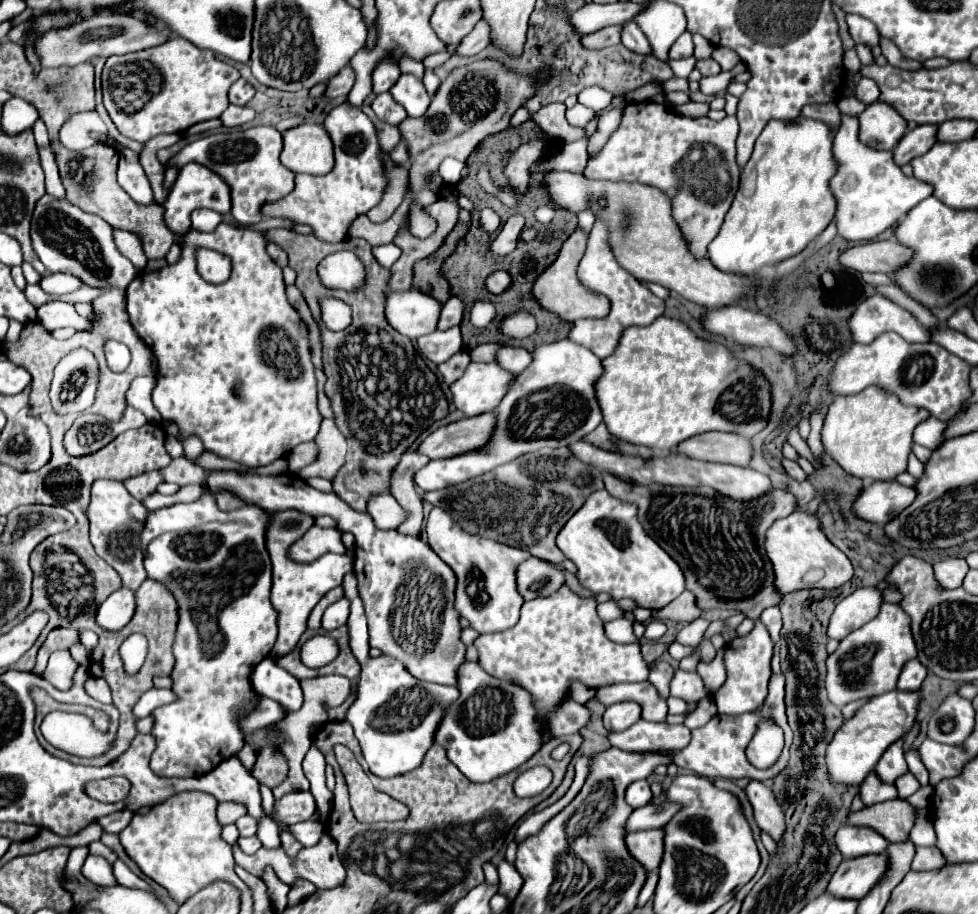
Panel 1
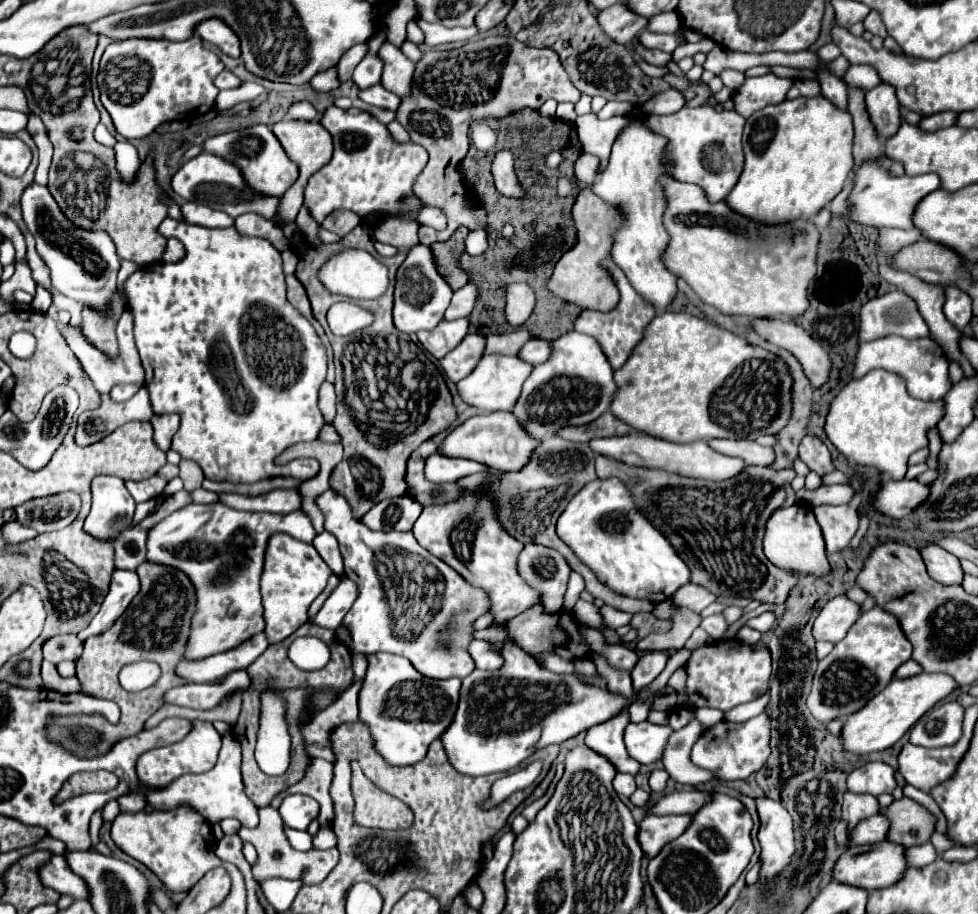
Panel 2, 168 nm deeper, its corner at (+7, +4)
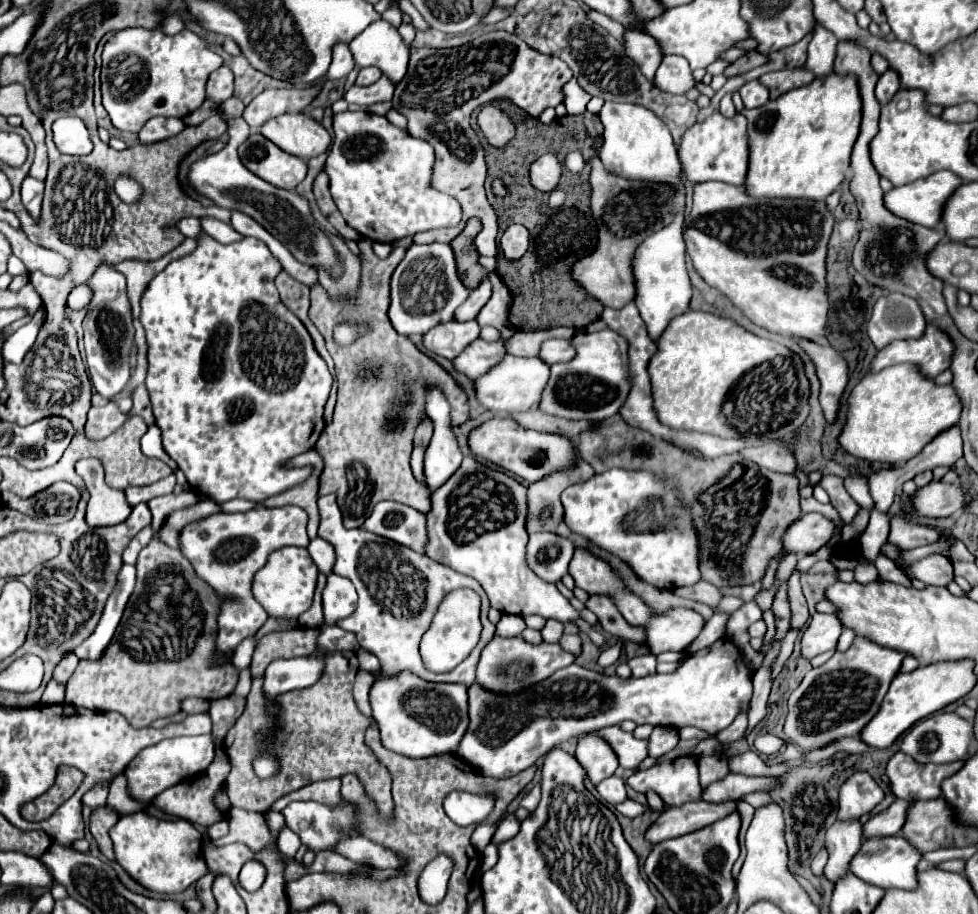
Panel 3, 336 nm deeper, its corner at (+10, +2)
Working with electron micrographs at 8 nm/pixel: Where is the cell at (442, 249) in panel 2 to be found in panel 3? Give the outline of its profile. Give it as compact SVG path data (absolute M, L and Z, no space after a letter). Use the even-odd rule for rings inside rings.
M468 220L466 228L450 242L456 258L456 268L460 274L460 280L466 288L474 288L480 284L482 278L486 278L486 270L478 264L478 250L474 246L474 236L480 230L478 220Z

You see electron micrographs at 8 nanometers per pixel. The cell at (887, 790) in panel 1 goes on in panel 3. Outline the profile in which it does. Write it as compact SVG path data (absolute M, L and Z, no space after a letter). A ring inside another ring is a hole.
M858 818L852 820L836 820L826 832L826 848L830 852L828 864L824 868L826 878L836 882L842 874L846 874L846 866L850 858L860 850L862 842L862 824Z

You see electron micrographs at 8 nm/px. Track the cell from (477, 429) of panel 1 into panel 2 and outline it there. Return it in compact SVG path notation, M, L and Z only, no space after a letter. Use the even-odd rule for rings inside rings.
M491 412L491 414L479 414L469 418L465 424L457 426L439 446L439 452L445 456L457 456L457 458L469 458L481 464L487 464L493 470L501 472L517 472L527 462L529 456L533 456L533 448L537 448L541 440L529 436L521 424L515 420L511 412Z

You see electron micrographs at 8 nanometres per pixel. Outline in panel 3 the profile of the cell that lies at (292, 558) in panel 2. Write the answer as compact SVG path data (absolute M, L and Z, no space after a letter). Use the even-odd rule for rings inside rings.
M284 546L274 550L268 556L264 568L260 568L254 576L254 598L262 604L270 618L286 618L288 622L298 624L302 612L306 612L312 604L314 590L316 590L318 568L314 566L306 548L298 546Z

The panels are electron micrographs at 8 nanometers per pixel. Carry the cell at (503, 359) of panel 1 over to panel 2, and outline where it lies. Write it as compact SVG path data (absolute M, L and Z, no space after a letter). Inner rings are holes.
M533 338L521 348L519 356L523 360L531 362L533 366L535 364L543 364L551 356L551 342L549 340L541 340L541 338Z

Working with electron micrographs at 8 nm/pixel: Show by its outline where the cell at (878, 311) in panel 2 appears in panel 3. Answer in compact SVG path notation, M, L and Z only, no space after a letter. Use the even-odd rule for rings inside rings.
M898 292L878 298L868 320L868 336L876 348L884 348L892 340L920 338L924 330L926 320L920 306Z

